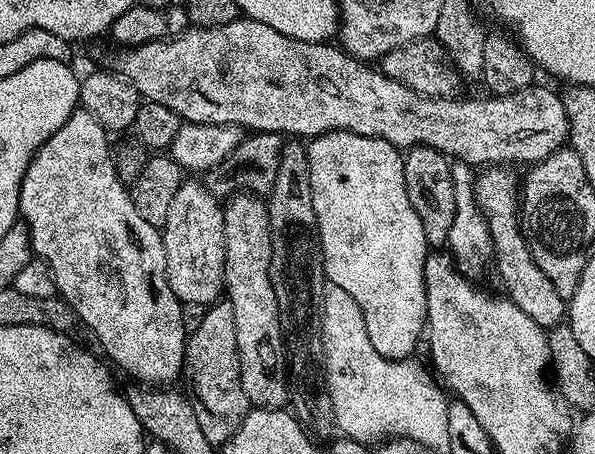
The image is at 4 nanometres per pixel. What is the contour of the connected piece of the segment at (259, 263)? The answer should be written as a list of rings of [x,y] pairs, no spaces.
[[[236,193],[226,200],[223,207],[223,224],[225,225],[225,273],[223,274],[223,286],[225,288],[226,302],[233,309],[233,325],[237,329],[237,349],[239,350],[239,364],[241,365],[241,389],[245,389],[245,397],[251,403],[252,408],[277,407],[286,408],[289,403],[289,388],[287,385],[287,349],[283,345],[283,330],[279,324],[279,310],[277,309],[277,297],[273,293],[273,281],[269,277],[269,265],[271,264],[271,226],[269,225],[269,213],[266,202],[260,196],[250,193]]]

